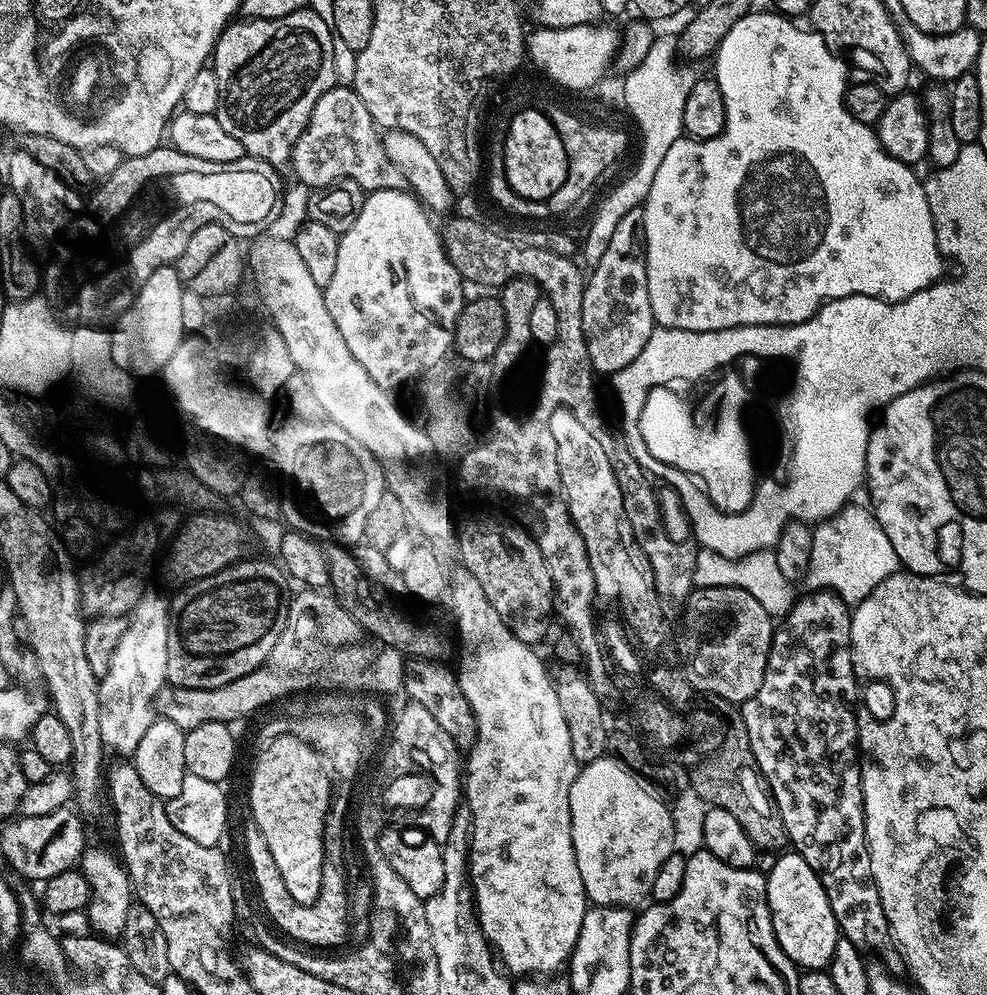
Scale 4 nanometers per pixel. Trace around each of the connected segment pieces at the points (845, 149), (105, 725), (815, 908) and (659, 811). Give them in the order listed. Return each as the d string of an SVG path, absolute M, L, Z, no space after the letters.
M753 10L738 18L738 22L730 26L730 34L722 38L720 47L714 53L714 79L726 102L724 129L709 140L681 138L674 142L662 159L658 172L654 174L653 185L642 205L644 263L648 265L650 310L653 321L659 327L705 332L726 330L737 324L771 325L786 320L803 321L827 300L847 296L905 300L937 283L945 275L946 260L936 241L936 227L930 214L924 180L916 177L917 169L913 165L898 162L898 158L886 154L873 125L858 122L858 118L846 110L846 97L850 92L850 80L847 80L850 68L845 57L833 52L814 30L799 28L796 25L799 23L775 10L767 11Z
M166 595L141 596L139 602L133 606L130 615L127 617L128 625L124 633L115 637L112 645L112 657L106 674L99 677L100 682L100 737L105 749L109 753L117 752L117 757L131 757L138 750L138 742L142 742L146 730L150 730L154 719L154 705L156 696L168 684L166 666L168 665L168 617L170 615L170 600Z
M788 850L777 855L774 866L767 869L766 879L768 905L778 946L782 946L782 950L791 958L797 969L827 969L834 958L834 946L842 937L840 928L836 925L834 910L830 910L830 898L826 898L826 890L818 874L810 870L806 858L802 858L794 850Z
M611 754L583 765L574 778L574 786L570 786L574 854L578 862L578 874L582 874L582 886L593 905L627 908L635 906L639 900L647 901L662 862L666 862L673 852L675 844L671 807L667 803L664 805L644 787L645 781Z

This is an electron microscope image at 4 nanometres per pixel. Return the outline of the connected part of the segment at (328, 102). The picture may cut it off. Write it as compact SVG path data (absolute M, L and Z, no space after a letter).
M334 86L314 102L314 110L298 138L292 147L292 159L290 168L296 171L296 176L305 184L305 189L315 190L326 186L335 180L353 180L358 186L364 188L365 193L377 192L378 190L405 190L408 188L406 178L390 162L386 154L386 146L381 131L375 120L372 119L370 110L366 110L366 102L358 98L355 88Z

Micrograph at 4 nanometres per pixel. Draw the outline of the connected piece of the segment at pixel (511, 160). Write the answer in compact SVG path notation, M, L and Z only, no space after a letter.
M527 106L509 121L504 138L504 162L506 178L522 198L547 202L554 190L566 182L568 159L562 138L558 138L558 130L554 130L550 118L539 107Z

